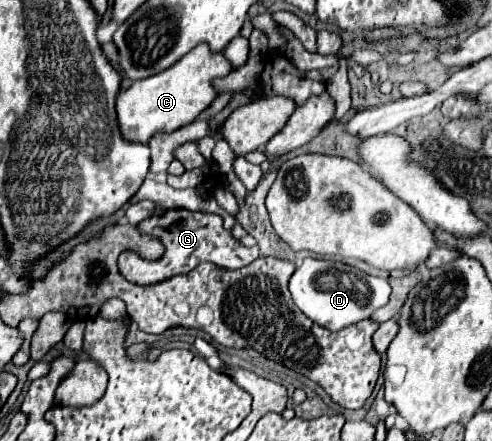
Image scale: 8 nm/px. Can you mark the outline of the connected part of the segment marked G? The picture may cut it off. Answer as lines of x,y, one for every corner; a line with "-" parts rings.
169,208
161,214
153,214
137,224
141,234
153,236
163,242
165,254
159,260
145,260
135,250
125,250
119,256
121,274
135,284
157,284
175,274
187,274
197,268
201,262
213,262
227,270
237,270
251,264
257,256
257,248
245,248
229,232
223,230
223,218
211,212
191,212
187,208

